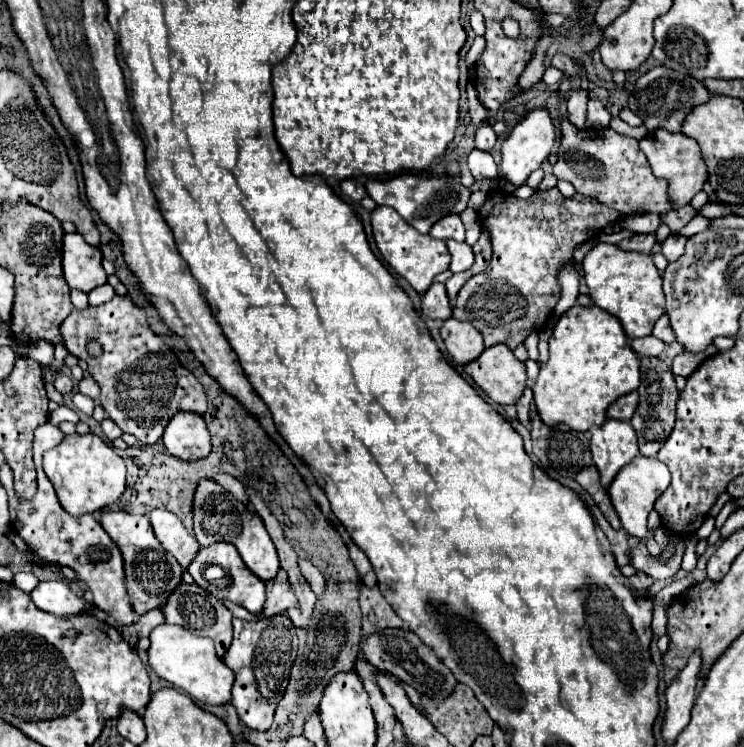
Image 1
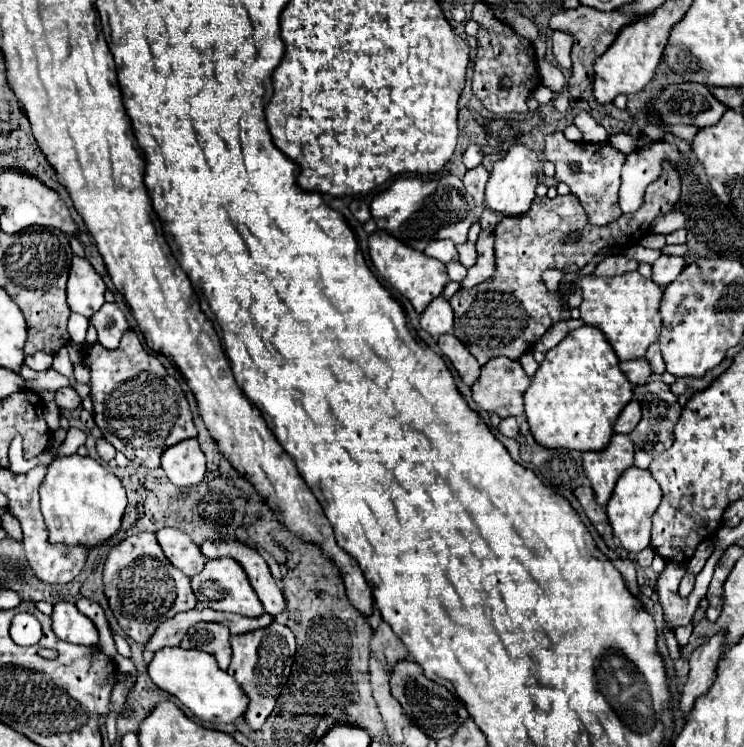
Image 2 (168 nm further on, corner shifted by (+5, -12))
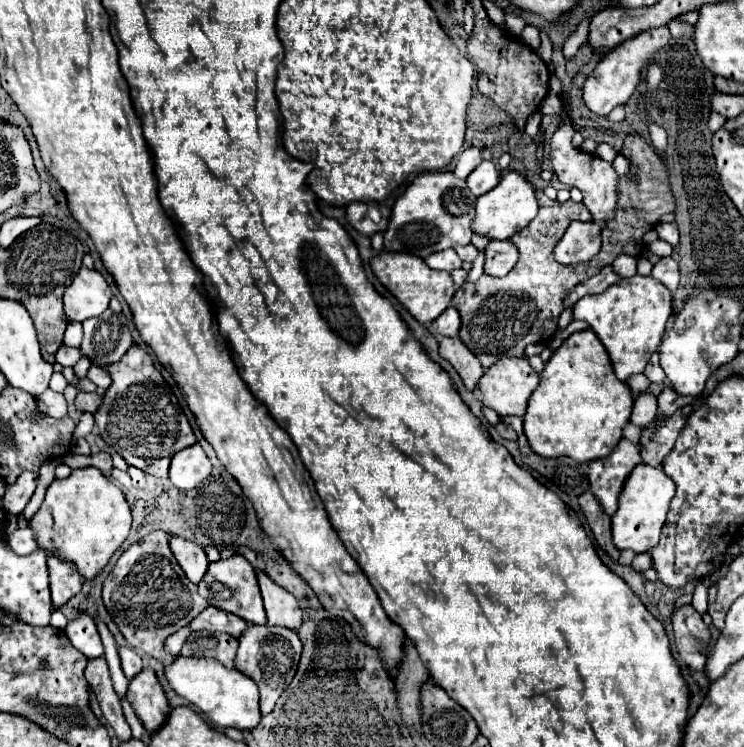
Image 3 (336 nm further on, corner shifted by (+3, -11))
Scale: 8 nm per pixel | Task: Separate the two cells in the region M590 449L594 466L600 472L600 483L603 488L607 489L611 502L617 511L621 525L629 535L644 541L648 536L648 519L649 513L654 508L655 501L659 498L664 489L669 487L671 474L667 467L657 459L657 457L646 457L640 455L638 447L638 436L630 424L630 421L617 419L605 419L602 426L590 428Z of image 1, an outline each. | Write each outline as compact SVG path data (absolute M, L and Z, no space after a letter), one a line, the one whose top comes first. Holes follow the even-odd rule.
M605 419L602 426L594 426L590 428L590 449L594 466L600 472L600 483L603 488L608 488L617 472L631 463L636 456L640 456L638 447L638 436L630 424L630 421L617 419Z
M636 456L631 463L625 464L613 479L613 483L606 488L611 502L617 511L621 525L629 535L644 541L648 536L649 513L654 508L655 501L664 489L669 487L671 474L667 467L657 457Z

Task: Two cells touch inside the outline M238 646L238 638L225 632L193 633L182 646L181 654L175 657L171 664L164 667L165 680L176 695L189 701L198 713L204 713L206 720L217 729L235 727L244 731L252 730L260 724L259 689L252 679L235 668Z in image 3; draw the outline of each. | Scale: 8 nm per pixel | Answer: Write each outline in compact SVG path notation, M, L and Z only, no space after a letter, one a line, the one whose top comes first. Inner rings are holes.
M225 632L193 633L182 646L181 655L218 659L224 667L232 669L238 646L238 638Z
M179 654L171 661L171 664L165 665L164 676L166 682L173 689L176 695L186 699L198 711L204 713L206 720L217 729L236 728L240 731L252 730L260 724L261 712L259 706L259 689L256 683L249 679L236 668L227 669L218 659L206 657L185 657Z

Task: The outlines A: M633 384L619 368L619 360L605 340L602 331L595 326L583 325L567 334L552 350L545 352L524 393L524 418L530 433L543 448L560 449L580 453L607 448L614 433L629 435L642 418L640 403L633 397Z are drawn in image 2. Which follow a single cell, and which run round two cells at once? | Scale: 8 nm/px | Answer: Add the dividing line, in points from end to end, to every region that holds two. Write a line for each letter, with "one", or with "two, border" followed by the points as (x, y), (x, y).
A: two, border (633, 397), (622, 408), (614, 421), (614, 432)

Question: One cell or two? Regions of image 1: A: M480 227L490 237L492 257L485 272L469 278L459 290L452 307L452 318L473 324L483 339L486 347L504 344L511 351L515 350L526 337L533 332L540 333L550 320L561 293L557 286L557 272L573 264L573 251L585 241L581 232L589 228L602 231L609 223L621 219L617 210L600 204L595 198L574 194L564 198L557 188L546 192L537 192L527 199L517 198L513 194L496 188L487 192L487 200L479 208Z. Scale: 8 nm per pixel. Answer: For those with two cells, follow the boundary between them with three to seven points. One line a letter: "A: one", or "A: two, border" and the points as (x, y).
A: one

